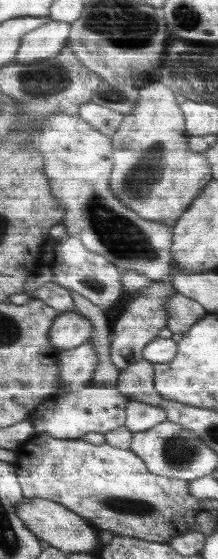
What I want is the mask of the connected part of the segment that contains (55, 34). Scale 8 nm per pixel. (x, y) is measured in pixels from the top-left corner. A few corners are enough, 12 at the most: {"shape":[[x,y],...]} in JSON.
{"shape":[[50,20],[23,39],[17,62],[70,46],[72,24]]}

